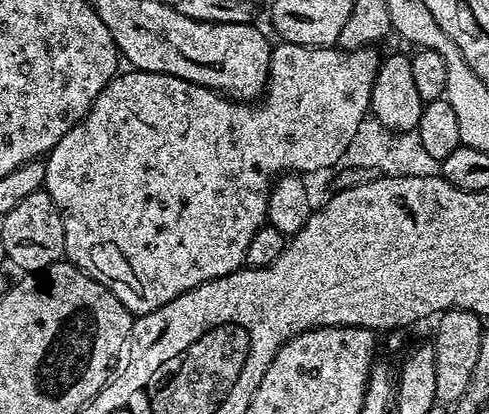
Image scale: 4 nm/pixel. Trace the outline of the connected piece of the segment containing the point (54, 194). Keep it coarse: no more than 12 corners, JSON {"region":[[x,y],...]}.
{"region":[[374,47],[261,101],[123,70],[45,156],[65,258],[135,316],[339,166]]}

